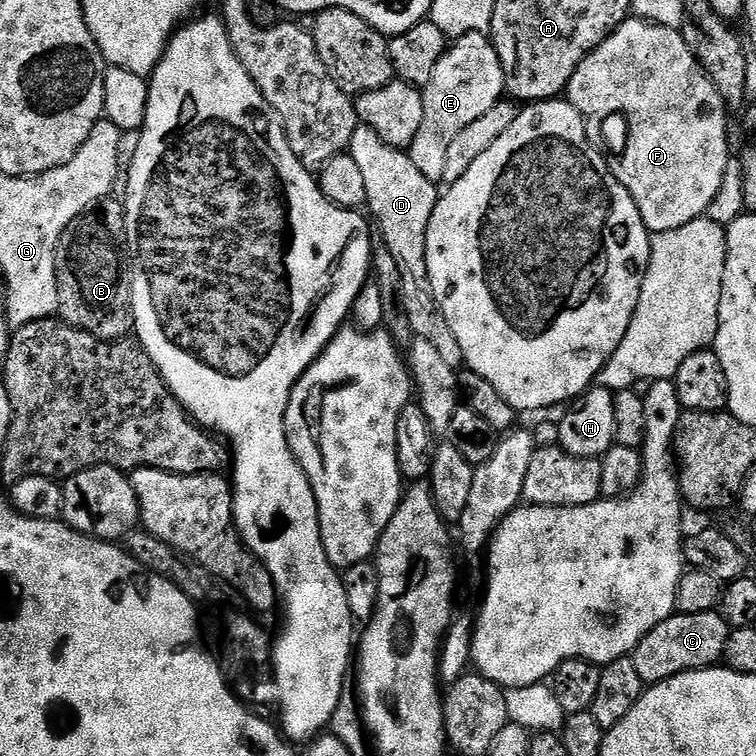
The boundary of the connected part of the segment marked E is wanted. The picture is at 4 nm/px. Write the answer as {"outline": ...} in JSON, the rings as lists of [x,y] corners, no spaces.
{"outline":[[[471,32],[459,37],[434,66],[430,82],[422,90],[424,94],[424,117],[422,130],[414,138],[410,155],[414,166],[433,182],[443,181],[446,174],[446,154],[450,142],[470,126],[470,122],[482,118],[490,106],[505,95],[502,62],[494,50],[491,39],[483,32]]]}

